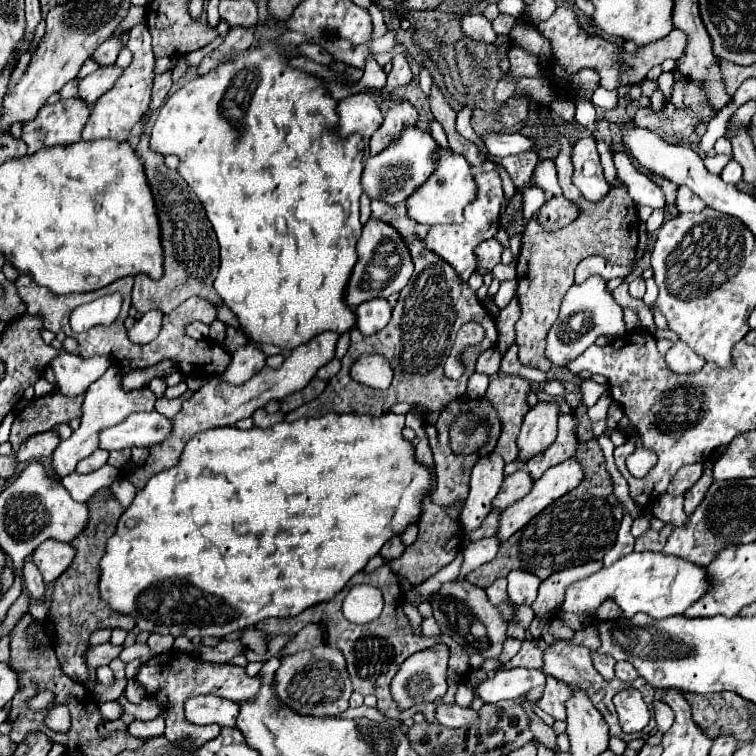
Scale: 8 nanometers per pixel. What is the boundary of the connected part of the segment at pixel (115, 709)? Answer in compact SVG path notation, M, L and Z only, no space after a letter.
M112 701L112 703L104 703L104 705L100 705L100 711L102 711L102 715L104 715L106 719L110 719L110 721L120 719L122 713L124 713L124 709L122 709L122 705L120 705L118 701Z

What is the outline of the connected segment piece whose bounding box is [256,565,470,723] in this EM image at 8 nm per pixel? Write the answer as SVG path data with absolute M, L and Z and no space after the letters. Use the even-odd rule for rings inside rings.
M382 565L380 569L376 569L374 573L356 573L344 591L340 591L332 601L328 603L320 603L320 605L314 605L310 609L306 609L304 613L292 617L292 619L266 619L262 623L256 625L256 629L264 631L266 633L266 641L274 639L276 635L290 635L294 637L302 627L306 627L308 623L322 623L326 627L326 645L330 647L336 647L342 651L342 655L346 657L346 669L350 673L350 681L352 681L352 689L356 693L362 693L362 695L376 695L378 699L378 709L382 709L384 715L392 717L392 719L410 719L414 717L414 713L422 711L426 721L436 721L434 719L434 711L438 707L438 703L454 703L454 695L456 695L456 689L458 689L458 683L468 675L470 671L470 663L468 663L468 653L460 647L460 645L454 645L454 641L450 643L450 661L448 661L448 673L446 673L446 681L448 681L448 691L442 699L438 701L432 701L432 703L422 703L422 705L414 705L406 711L400 711L398 705L394 705L392 701L392 695L390 695L390 681L392 677L396 675L396 671L400 669L400 665L404 663L404 659L408 659L412 653L420 651L420 643L424 643L424 649L430 649L434 647L436 643L444 643L444 637L416 637L412 633L412 627L410 627L410 621L408 617L404 615L402 611L402 589L400 589L400 583L398 583L398 575L388 567L388 565ZM358 583L368 583L368 585L374 585L382 591L384 595L384 611L380 613L378 619L374 619L372 623L366 623L366 625L356 625L356 623L350 623L344 619L342 615L342 601L346 597L346 593L358 585Z

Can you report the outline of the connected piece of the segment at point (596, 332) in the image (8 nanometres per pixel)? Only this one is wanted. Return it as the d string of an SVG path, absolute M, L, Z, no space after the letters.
M592 275L584 283L572 285L568 289L566 299L562 301L562 307L560 307L560 315L548 333L546 357L556 367L566 365L566 361L572 361L574 357L578 357L600 335L620 337L620 335L624 335L624 331L626 331L626 325L624 325L622 307L614 301L612 293L606 287L606 281L600 275Z

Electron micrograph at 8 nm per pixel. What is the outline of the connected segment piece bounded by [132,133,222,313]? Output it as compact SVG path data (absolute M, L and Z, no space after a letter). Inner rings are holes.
M142 133L140 143L136 147L136 155L144 161L146 177L148 177L148 183L150 183L150 189L154 193L156 207L158 207L162 247L164 247L164 277L160 281L152 281L150 277L136 275L134 289L132 289L132 307L138 313L148 313L152 309L170 313L180 303L184 303L188 297L194 297L194 295L210 301L212 305L222 305L222 299L216 295L212 287L218 265L220 265L216 233L198 197L188 189L186 181L178 175L178 171L168 169L164 165L164 157L160 153L154 153L148 141L150 141L150 135Z

